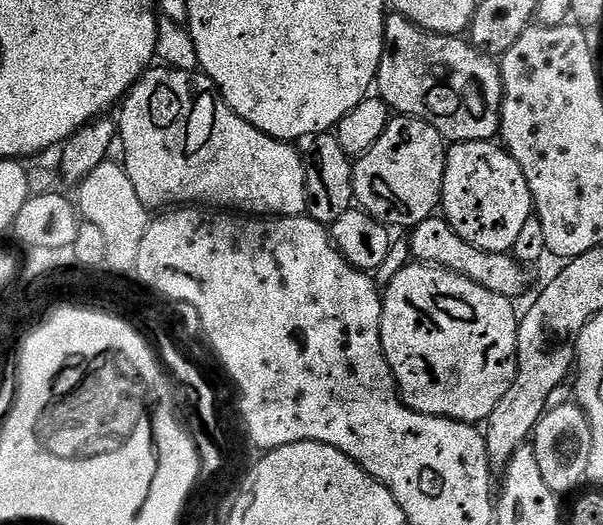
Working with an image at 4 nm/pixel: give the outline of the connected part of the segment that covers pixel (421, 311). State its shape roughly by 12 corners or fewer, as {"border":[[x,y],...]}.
{"border":[[436,264],[384,285],[401,401],[480,425],[517,373],[514,301]]}

